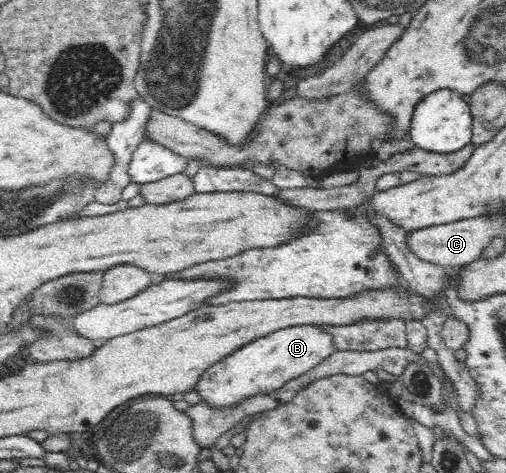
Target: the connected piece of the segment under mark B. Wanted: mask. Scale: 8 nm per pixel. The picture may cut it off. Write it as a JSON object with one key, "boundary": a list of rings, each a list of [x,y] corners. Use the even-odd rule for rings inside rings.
{"boundary":[[[301,325],[279,329],[242,345],[210,365],[195,385],[200,401],[212,408],[225,410],[239,406],[246,398],[266,395],[298,379],[334,353],[332,335],[321,326]]]}

